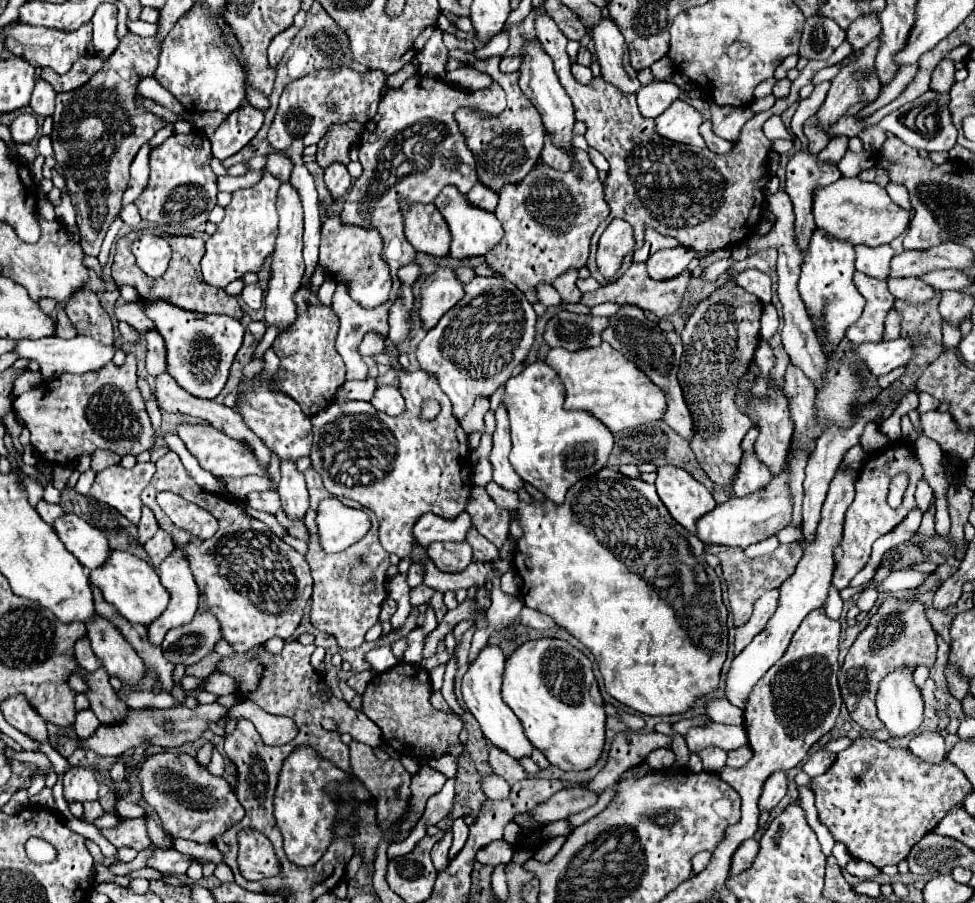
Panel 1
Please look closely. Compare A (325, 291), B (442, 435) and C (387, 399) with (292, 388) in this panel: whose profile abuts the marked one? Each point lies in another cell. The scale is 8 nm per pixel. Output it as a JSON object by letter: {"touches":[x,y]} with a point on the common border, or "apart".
{"A":{"touches":[320,301]},"B":{"touches":[322,409]},"C":"apart"}

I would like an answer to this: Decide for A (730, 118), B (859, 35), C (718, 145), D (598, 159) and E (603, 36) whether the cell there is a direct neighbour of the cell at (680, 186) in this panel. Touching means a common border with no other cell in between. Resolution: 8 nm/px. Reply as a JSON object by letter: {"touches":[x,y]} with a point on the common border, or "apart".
{"A":{"touches":[743,125]},"B":{"touches":[849,44]},"C":{"touches":[719,153]},"D":{"touches":[604,156]},"E":{"touches":[618,87]}}

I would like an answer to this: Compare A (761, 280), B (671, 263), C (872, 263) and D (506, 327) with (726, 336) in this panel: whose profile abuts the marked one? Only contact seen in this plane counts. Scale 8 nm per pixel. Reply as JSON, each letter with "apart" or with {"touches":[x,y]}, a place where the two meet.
{"A":{"touches":[747,291]},"B":"apart","C":"apart","D":"apart"}

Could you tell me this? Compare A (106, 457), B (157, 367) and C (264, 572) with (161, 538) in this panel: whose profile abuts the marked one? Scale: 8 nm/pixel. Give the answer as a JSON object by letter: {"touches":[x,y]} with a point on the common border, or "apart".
{"A":"apart","B":"apart","C":{"touches":[170,535]}}

